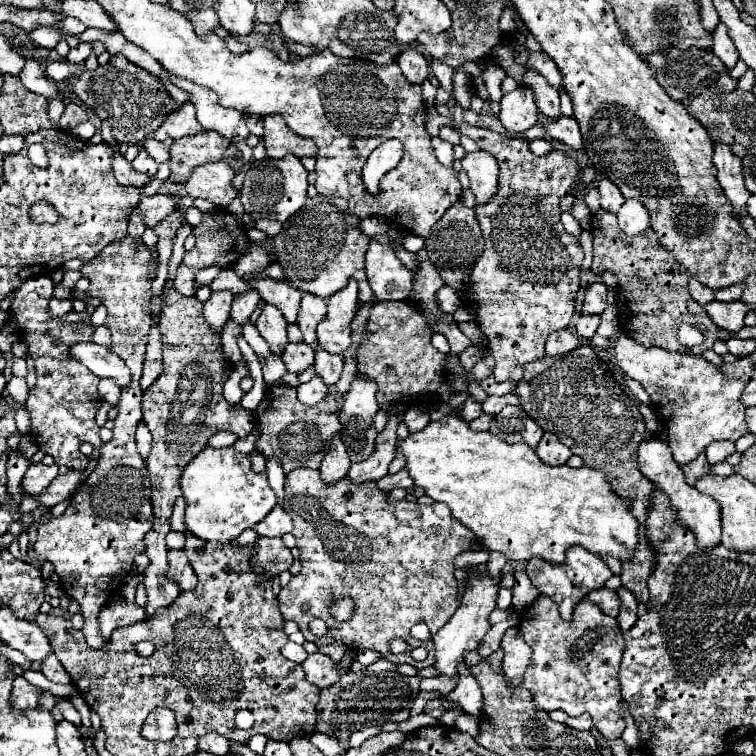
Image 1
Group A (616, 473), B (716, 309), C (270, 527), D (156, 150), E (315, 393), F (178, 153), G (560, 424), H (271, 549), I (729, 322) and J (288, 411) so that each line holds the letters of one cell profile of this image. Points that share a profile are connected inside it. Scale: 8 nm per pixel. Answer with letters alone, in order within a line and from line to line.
A G
B I
C
D
E
F
H
J

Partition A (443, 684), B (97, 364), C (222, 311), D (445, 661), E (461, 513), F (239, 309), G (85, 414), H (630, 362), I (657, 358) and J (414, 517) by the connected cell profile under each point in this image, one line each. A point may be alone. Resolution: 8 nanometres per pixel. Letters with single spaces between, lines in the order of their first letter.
A
B
C
D
E
F
G
H I
J

